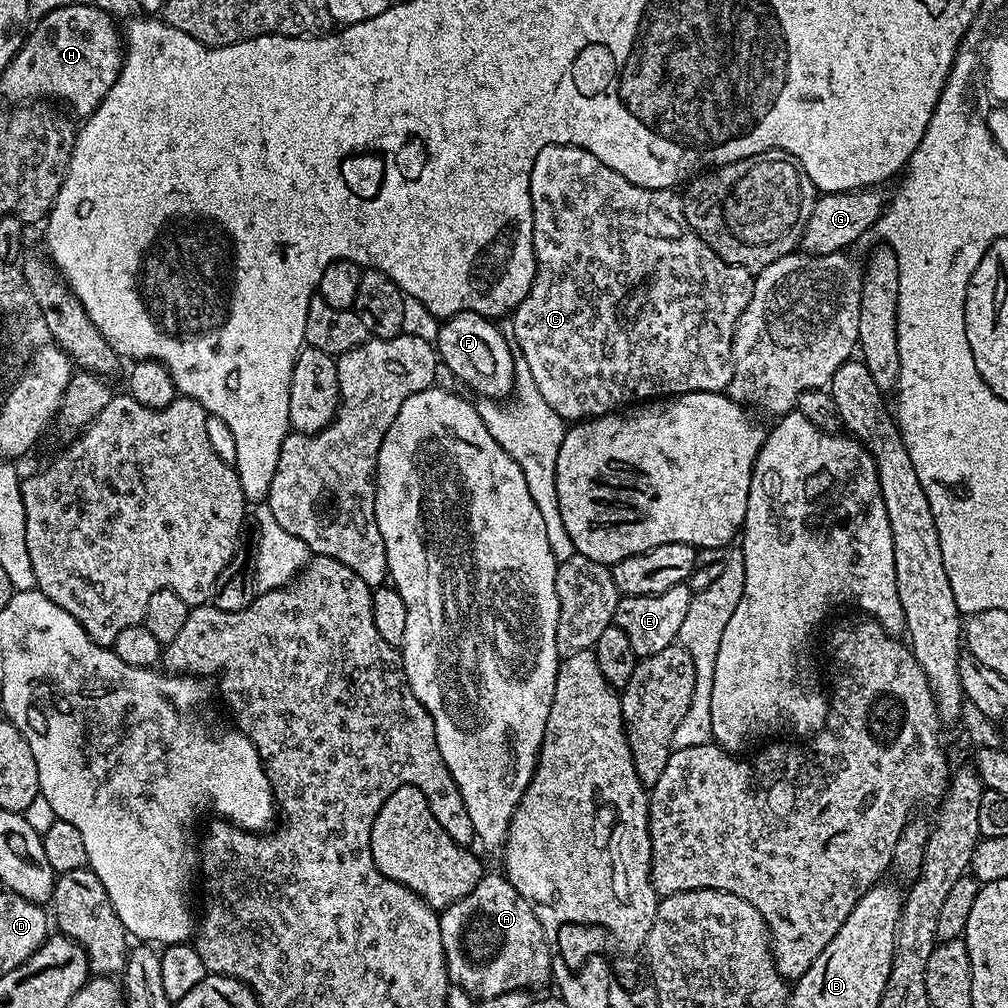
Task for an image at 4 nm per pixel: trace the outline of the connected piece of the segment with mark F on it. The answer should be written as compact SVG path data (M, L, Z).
M459 312L447 317L444 324L434 335L434 347L438 353L438 360L444 364L465 384L473 388L480 398L500 400L513 391L515 382L515 360L513 345L509 337L504 336L495 328L493 321L486 316L479 316L476 312Z

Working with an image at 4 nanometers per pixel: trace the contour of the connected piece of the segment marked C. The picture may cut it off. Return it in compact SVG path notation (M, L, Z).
M551 144L540 151L538 158L534 158L534 170L530 178L530 198L532 199L532 221L534 222L532 241L534 242L534 254L536 255L536 273L532 283L532 292L526 294L526 298L522 298L520 305L511 313L512 332L510 331L510 336L518 349L518 356L525 359L527 365L530 366L530 371L534 376L534 383L538 386L542 398L550 406L550 410L554 410L566 422L579 422L593 416L604 416L607 412L615 412L623 409L625 406L632 406L637 402L647 402L653 398L667 398L681 392L724 392L727 389L728 384L732 380L732 339L736 333L736 324L740 320L742 310L746 310L746 306L750 302L754 276L747 268L727 264L721 256L714 254L714 250L710 250L710 246L706 246L706 242L702 242L702 238L698 238L698 234L692 229L690 222L686 222L683 199L673 189L643 188L626 178L622 178L622 174L610 170L610 166L603 164L594 154L587 152L583 146Z

